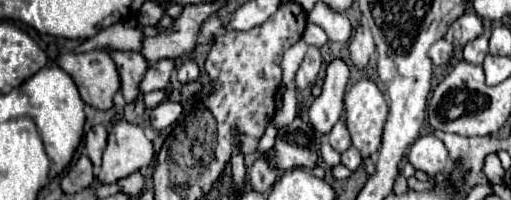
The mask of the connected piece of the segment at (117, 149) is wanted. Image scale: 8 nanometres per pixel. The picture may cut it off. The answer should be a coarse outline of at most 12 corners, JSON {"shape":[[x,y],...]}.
{"shape":[[117,121],[103,153],[99,183],[153,161],[139,125]]}

